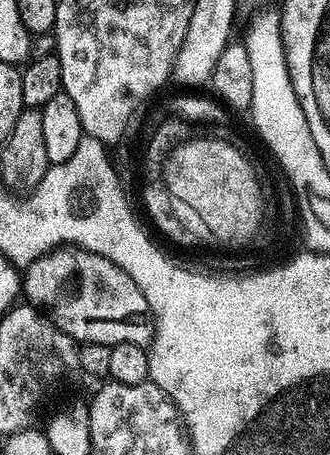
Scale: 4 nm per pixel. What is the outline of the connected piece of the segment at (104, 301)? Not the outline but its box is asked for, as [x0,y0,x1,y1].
[23,249,158,348]

